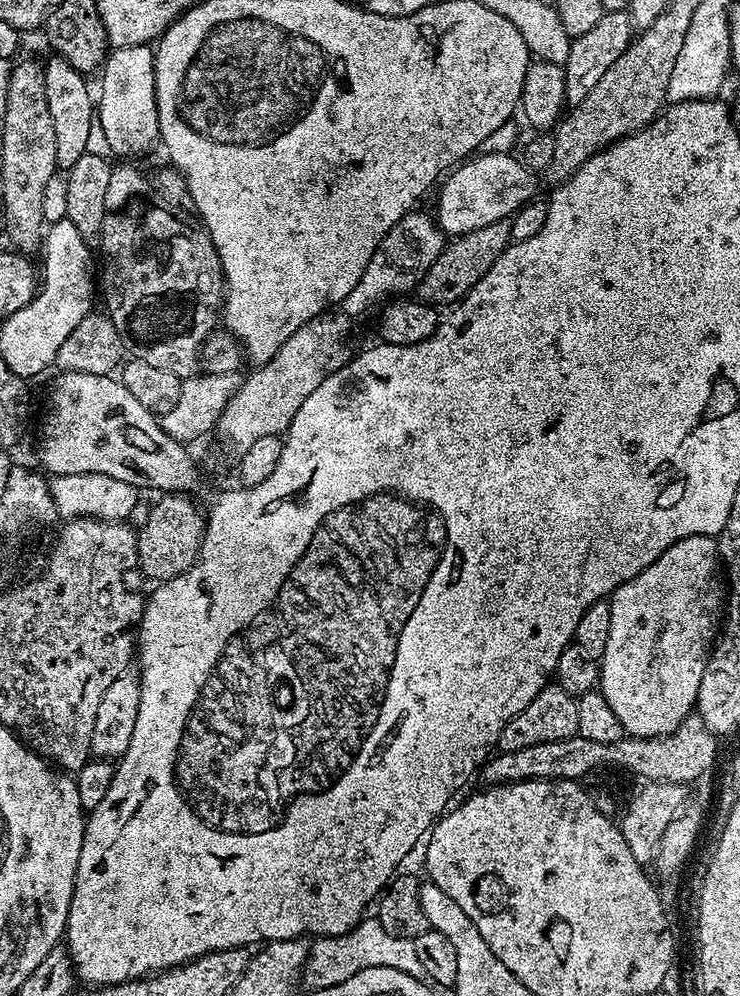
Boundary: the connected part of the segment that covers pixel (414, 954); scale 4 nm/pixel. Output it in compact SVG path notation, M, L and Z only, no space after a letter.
M379 918L361 919L353 926L351 932L343 932L341 936L320 936L307 949L306 968L312 972L323 969L336 972L344 966L366 970L370 966L390 966L392 970L402 970L411 976L424 976L422 962L418 962L418 950L415 939L408 939L404 935L391 933Z

